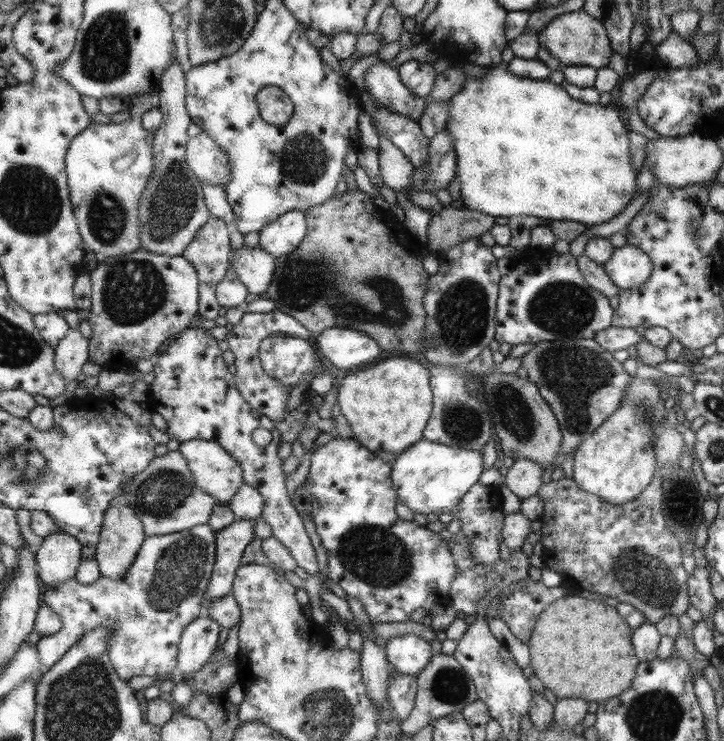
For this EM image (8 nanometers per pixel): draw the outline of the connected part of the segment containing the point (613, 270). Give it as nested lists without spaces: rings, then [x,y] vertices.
[[[627,243],[615,247],[602,267],[609,280],[620,291],[639,286],[652,272],[652,262],[648,255]]]

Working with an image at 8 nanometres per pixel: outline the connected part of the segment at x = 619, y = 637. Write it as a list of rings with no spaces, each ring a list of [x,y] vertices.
[[[574,592],[553,601],[536,618],[528,641],[530,665],[550,698],[606,701],[631,686],[637,666],[632,629],[615,610],[602,601],[587,600]]]

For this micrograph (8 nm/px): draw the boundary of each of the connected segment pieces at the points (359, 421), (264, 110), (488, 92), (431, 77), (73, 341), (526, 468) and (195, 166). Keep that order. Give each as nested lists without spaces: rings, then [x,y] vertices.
[[[389,358],[367,370],[347,374],[341,380],[335,399],[352,434],[363,448],[372,453],[380,450],[398,455],[423,438],[425,422],[432,412],[430,383],[430,374],[421,364],[403,358]]]
[[[269,86],[259,92],[261,117],[265,122],[282,125],[292,116],[292,102],[279,88]]]
[[[504,65],[492,66],[483,76],[475,80],[474,77],[465,77],[465,84],[461,86],[461,92],[457,92],[448,100],[447,118],[444,129],[449,133],[455,151],[455,180],[458,182],[460,200],[469,210],[476,210],[491,217],[505,216],[534,216],[543,220],[573,221],[582,225],[593,226],[601,224],[622,212],[629,200],[633,198],[635,188],[635,176],[633,168],[629,164],[629,152],[627,152],[627,130],[623,128],[623,122],[619,120],[617,111],[603,108],[601,105],[589,105],[572,99],[559,85],[551,84],[546,80],[532,80],[511,74]]]
[[[407,60],[396,68],[401,83],[411,95],[423,99],[433,88],[436,73],[433,66],[415,60]]]
[[[71,329],[68,336],[56,348],[56,367],[63,375],[66,384],[76,380],[81,366],[88,360],[88,341],[77,329]]]
[[[527,458],[515,459],[503,476],[502,484],[519,499],[533,497],[540,490],[543,468]]]
[[[204,132],[188,139],[185,149],[185,163],[201,184],[217,184],[223,187],[229,182],[229,159],[225,151]]]

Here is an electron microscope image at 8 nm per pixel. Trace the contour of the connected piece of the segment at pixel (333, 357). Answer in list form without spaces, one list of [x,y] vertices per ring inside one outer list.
[[[333,327],[322,330],[315,338],[319,354],[341,370],[369,364],[379,354],[375,339],[358,330]]]

